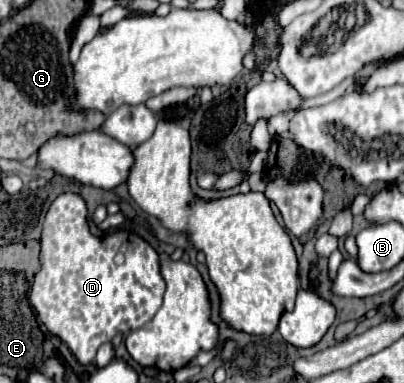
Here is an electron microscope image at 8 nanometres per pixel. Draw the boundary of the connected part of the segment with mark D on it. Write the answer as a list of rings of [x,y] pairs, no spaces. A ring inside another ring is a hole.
[[[61,193],[51,203],[43,221],[39,259],[41,269],[33,277],[29,289],[29,305],[41,323],[45,323],[47,331],[57,335],[57,339],[61,339],[83,365],[93,361],[99,345],[111,341],[119,333],[129,333],[137,327],[145,327],[145,323],[149,323],[149,319],[153,319],[157,313],[157,307],[161,307],[165,283],[159,273],[159,255],[149,243],[129,231],[117,231],[103,239],[95,237],[89,229],[85,199],[77,193]],[[117,253],[123,255],[125,263],[115,263]]]

